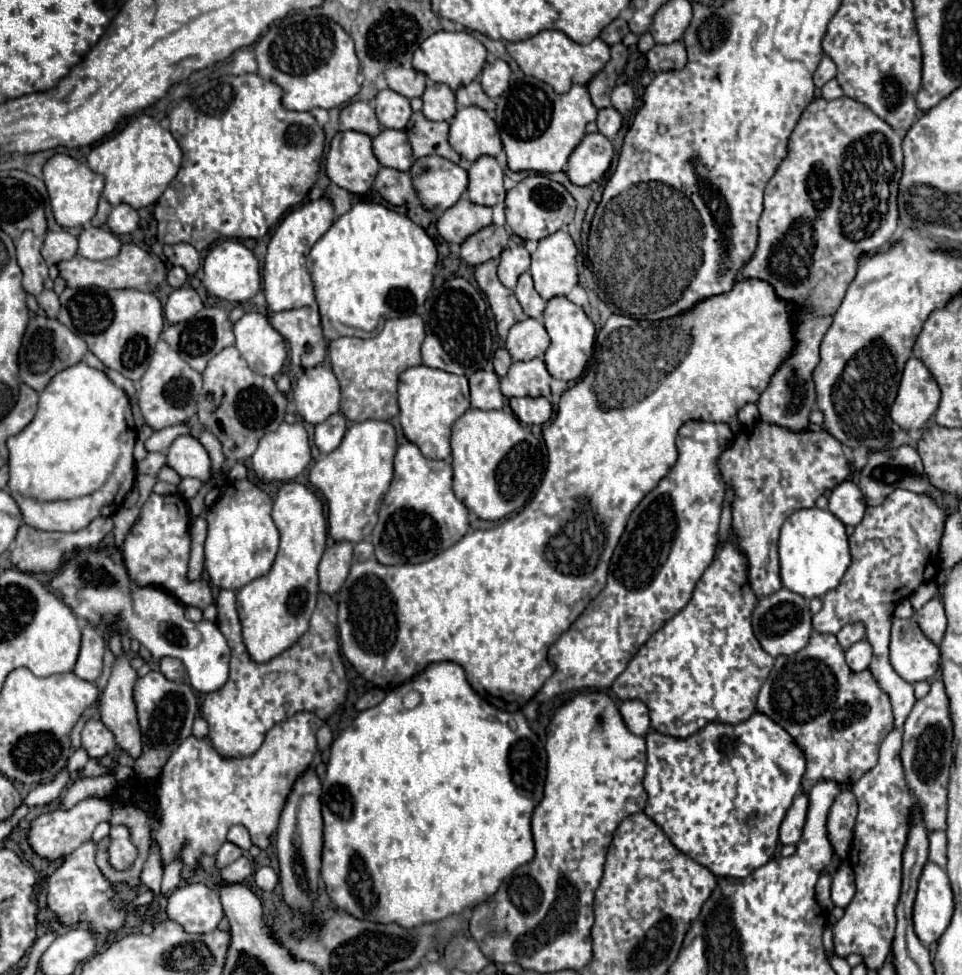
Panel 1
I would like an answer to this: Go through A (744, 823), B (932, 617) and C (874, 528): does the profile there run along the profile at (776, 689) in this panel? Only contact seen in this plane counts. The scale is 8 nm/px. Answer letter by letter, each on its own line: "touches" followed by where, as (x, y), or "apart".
A: touches (793, 741)
B: apart
C: touches (887, 695)

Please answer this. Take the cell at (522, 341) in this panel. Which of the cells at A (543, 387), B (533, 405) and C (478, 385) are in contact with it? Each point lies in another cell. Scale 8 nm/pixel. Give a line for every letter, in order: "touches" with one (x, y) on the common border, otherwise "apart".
A: touches (528, 359)
B: apart
C: apart

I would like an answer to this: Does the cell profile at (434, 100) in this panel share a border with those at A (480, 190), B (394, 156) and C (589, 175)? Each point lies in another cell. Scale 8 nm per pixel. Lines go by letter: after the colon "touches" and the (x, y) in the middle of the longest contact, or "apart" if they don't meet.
A: apart
B: apart
C: apart

